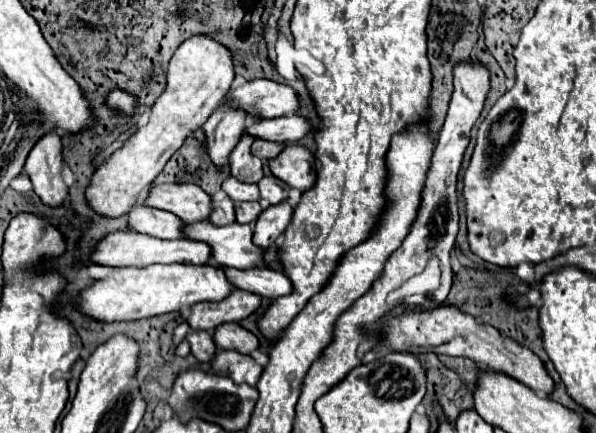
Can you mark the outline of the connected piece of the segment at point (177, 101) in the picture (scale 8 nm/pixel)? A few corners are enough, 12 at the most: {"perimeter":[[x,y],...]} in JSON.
{"perimeter":[[212,34],[178,46],[146,124],[98,166],[90,206],[116,218],[228,96]]}

